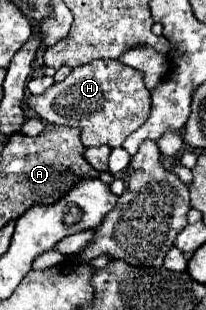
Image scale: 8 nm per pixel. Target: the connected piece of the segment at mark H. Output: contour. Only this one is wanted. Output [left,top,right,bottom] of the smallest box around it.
[27,59,151,147]

